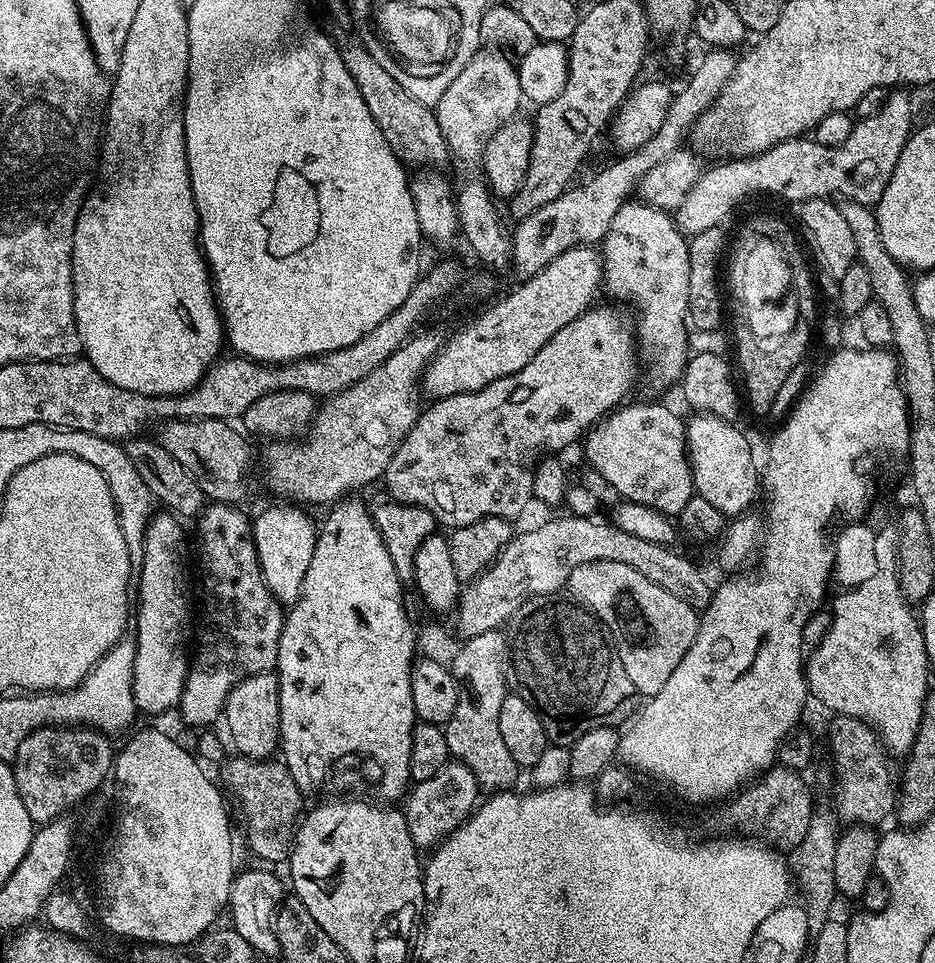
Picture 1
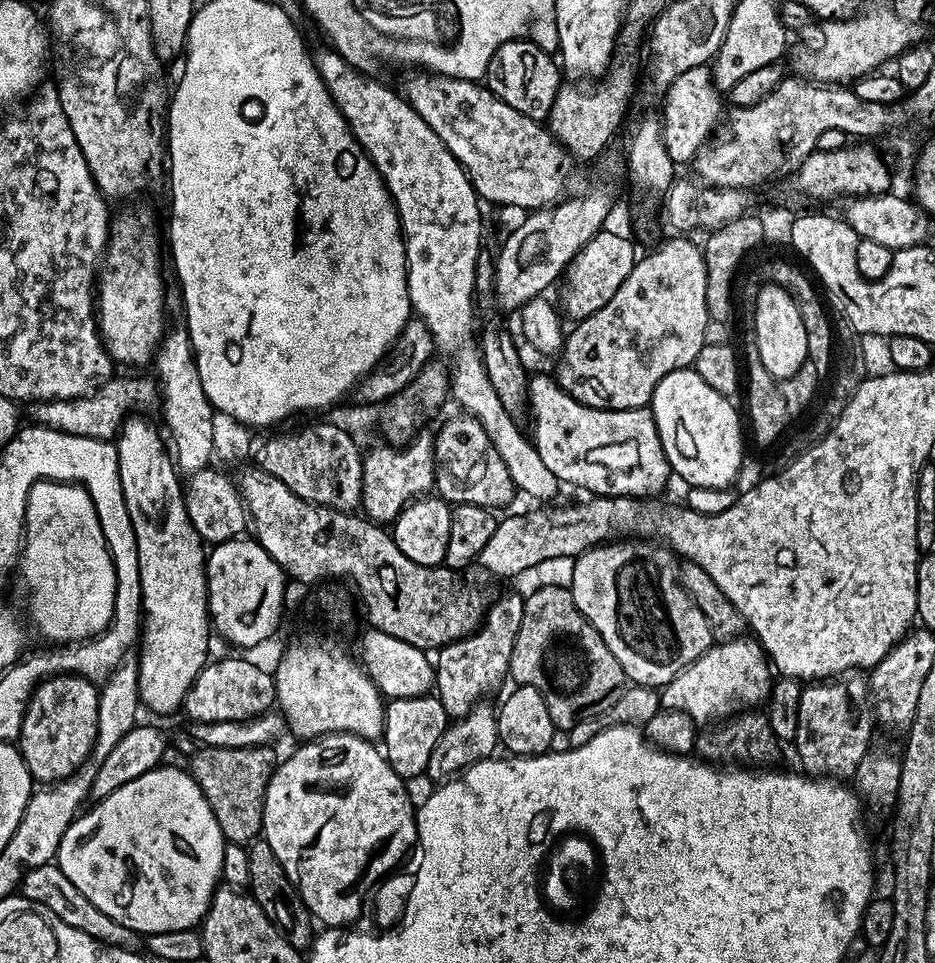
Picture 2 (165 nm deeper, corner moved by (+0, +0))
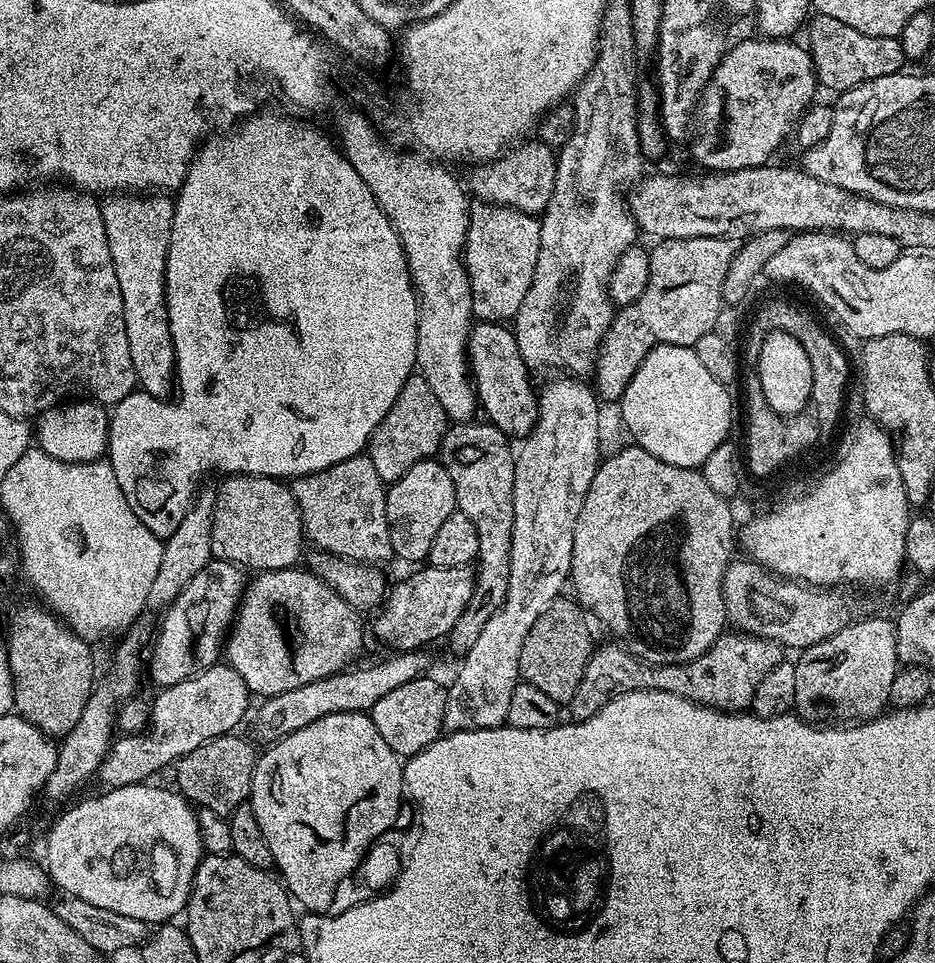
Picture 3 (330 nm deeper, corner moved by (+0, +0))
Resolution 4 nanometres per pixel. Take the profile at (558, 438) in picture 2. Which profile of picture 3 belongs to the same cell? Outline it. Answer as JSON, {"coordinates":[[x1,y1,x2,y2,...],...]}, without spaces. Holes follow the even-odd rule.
{"coordinates":[[482,320,472,325,468,334,468,366,472,377,472,384,476,388,478,408,485,412,487,423,493,424,498,430,506,434,524,438,535,426,537,421,537,389,532,389,532,376,528,363,522,358,518,350,516,333,507,323]]}

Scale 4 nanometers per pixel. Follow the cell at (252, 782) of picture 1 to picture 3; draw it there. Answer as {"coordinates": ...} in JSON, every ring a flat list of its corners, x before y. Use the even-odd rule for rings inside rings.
{"coordinates":[[240,734,219,736,198,750,181,756,174,765,176,784,181,796,197,809,214,810,219,816,227,817,238,805,245,803,252,795,252,771,256,765,257,753,240,737]]}

